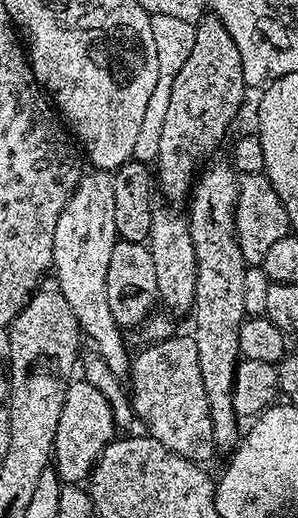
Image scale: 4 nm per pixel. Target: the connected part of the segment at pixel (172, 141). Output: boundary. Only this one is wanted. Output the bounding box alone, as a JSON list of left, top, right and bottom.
[154,17,246,204]

